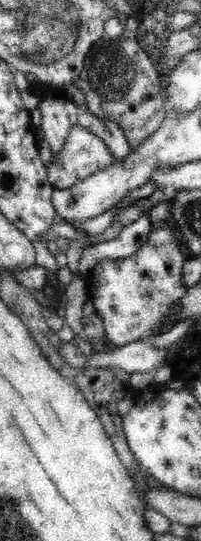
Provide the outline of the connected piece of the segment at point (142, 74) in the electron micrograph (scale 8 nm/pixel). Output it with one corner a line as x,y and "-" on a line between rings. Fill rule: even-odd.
134,37
102,38
93,44
78,78
74,80
78,89
86,95
88,109
100,117
101,122
111,120
118,124
124,130
131,150
160,130
168,111
160,73
148,56

